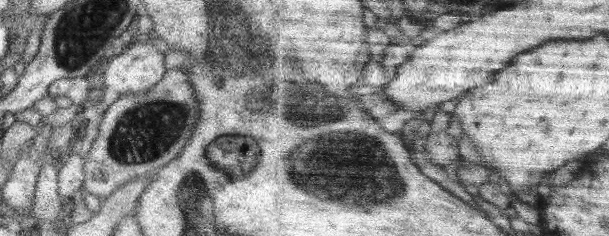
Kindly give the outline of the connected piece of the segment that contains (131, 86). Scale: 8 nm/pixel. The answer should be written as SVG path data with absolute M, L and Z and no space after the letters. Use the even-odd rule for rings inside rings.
M151 42L133 44L125 47L121 53L114 54L111 61L106 65L103 76L103 89L117 92L117 94L138 94L140 91L149 90L155 86L165 74L165 56ZM135 70L145 70L145 74L133 74Z

